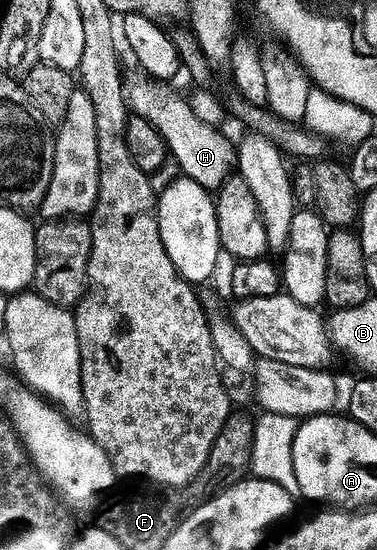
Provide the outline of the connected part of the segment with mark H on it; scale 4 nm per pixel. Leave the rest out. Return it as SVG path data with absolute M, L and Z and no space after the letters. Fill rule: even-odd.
M143 80L127 87L127 100L135 117L145 118L166 140L171 157L183 177L194 180L206 191L216 192L233 177L237 169L237 147L217 127L204 124L194 114L191 101L167 90L164 86L156 86L155 81Z

